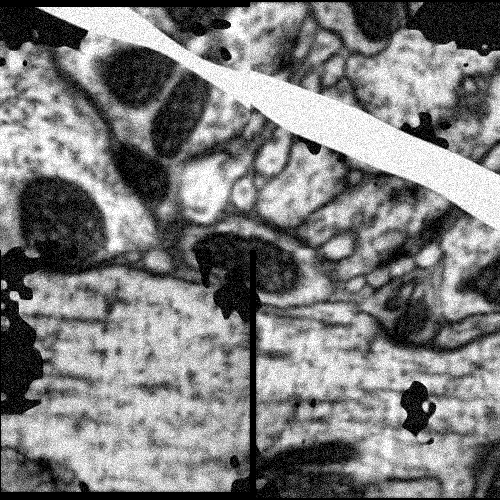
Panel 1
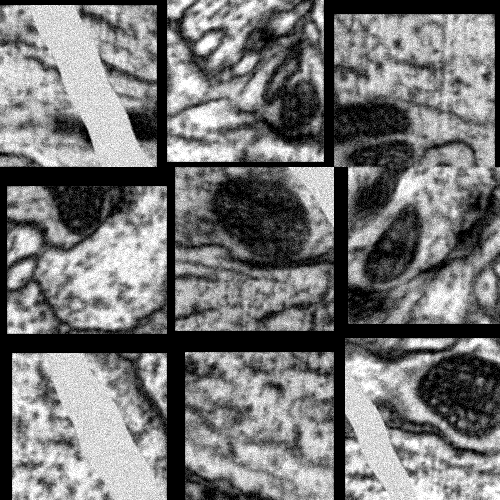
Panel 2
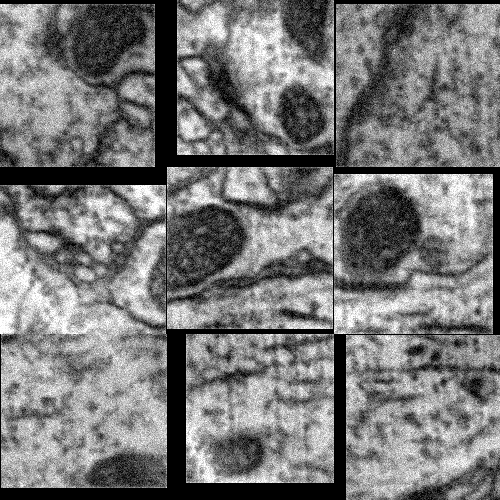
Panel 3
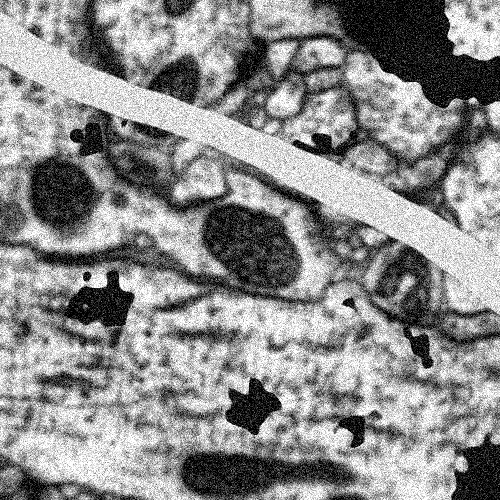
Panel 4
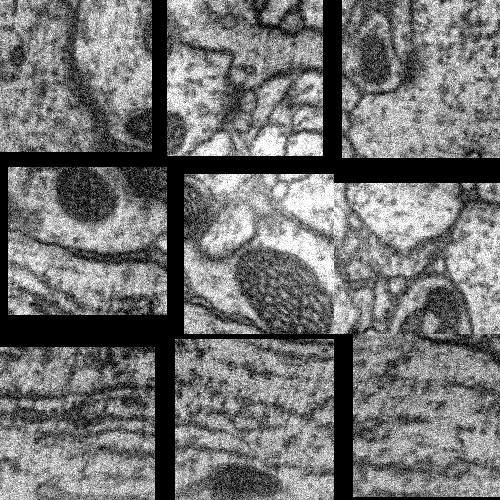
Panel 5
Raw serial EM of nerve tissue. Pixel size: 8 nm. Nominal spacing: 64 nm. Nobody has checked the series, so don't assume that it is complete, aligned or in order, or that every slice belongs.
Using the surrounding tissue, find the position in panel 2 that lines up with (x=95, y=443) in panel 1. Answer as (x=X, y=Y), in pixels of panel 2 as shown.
(x=307, y=469)

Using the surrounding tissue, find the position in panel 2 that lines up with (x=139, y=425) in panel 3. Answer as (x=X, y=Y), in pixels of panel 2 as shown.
(x=371, y=70)

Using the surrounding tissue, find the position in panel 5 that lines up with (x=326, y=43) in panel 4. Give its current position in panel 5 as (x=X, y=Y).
(x=315, y=83)

